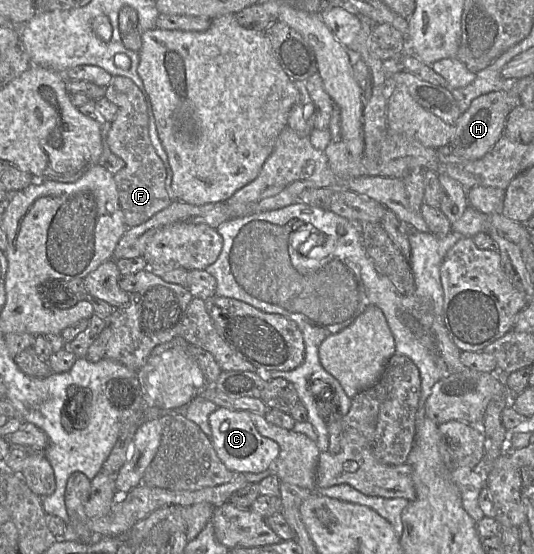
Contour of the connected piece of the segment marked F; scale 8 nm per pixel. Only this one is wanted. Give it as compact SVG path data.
M113 76L104 97L117 106L117 114L111 122L107 143L111 152L124 161L124 167L115 174L114 180L125 224L131 228L167 208L172 200L165 189L164 164L150 141L149 118L141 91L131 79Z

